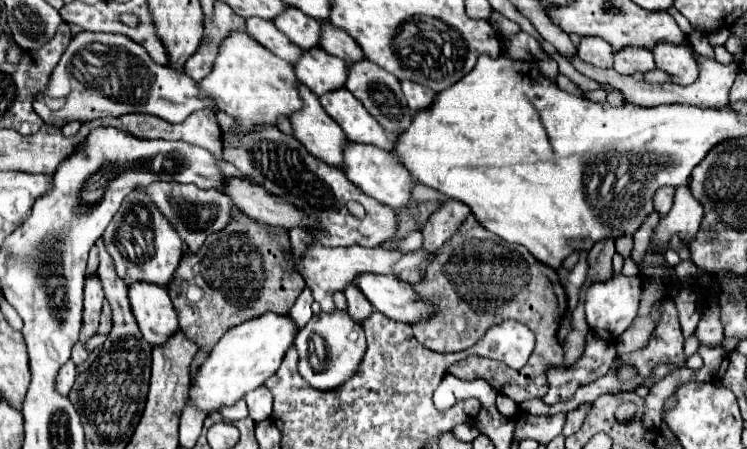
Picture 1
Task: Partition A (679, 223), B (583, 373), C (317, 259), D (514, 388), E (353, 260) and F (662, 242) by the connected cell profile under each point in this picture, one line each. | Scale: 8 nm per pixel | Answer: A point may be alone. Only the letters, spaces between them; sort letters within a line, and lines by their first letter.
A F
B
C E
D

